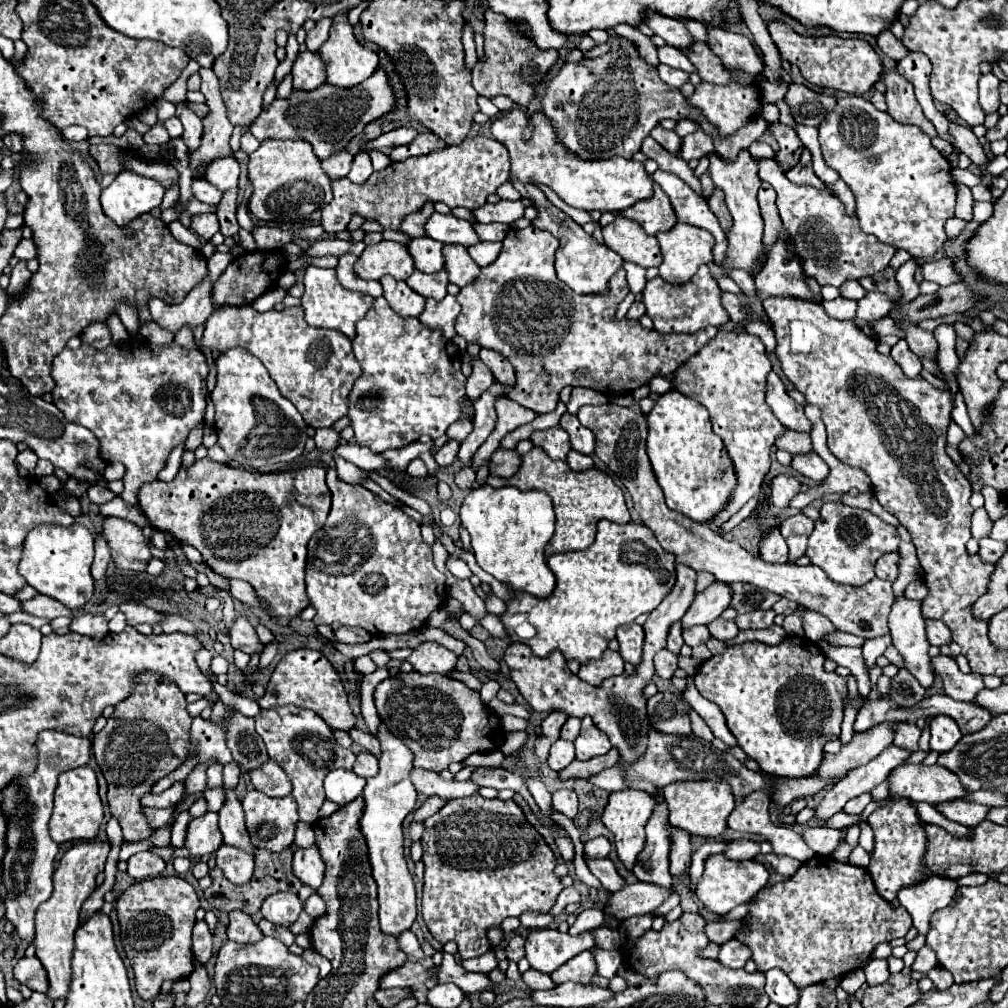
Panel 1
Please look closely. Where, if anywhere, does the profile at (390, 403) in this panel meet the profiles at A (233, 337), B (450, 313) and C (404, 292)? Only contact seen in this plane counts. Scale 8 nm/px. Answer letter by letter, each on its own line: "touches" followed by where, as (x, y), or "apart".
A: touches (356, 379)
B: touches (433, 329)
C: touches (396, 311)

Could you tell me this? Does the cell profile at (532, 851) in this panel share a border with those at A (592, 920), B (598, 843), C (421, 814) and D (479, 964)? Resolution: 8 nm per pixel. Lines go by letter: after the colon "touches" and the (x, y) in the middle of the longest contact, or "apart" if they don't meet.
A: apart
B: apart
C: touches (435, 812)
D: touches (475, 956)

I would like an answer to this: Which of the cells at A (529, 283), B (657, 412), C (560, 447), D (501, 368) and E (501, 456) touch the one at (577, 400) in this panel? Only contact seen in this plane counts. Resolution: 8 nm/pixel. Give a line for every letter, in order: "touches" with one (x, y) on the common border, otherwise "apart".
A: touches (592, 389)
B: apart
C: apart
D: apart
E: apart

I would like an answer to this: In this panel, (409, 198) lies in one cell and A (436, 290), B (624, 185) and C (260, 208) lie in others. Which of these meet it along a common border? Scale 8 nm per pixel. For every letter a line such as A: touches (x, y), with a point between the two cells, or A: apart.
A: apart
B: touches (508, 154)
C: touches (328, 203)

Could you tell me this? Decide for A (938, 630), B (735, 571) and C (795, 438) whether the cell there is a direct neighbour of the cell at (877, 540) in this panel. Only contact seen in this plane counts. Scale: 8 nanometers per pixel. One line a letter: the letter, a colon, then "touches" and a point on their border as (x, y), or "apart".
A: apart
B: touches (837, 581)
C: apart

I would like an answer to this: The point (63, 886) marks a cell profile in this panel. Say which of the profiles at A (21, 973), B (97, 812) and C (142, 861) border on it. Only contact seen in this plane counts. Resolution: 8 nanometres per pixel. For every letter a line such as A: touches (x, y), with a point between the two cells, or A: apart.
A: touches (45, 971)
B: touches (83, 840)
C: apart

